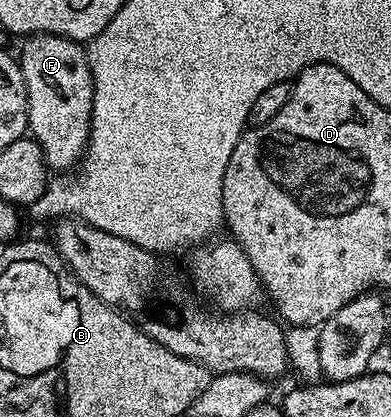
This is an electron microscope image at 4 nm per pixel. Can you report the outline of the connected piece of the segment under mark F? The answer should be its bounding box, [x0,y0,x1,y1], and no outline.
[17,35,92,173]

